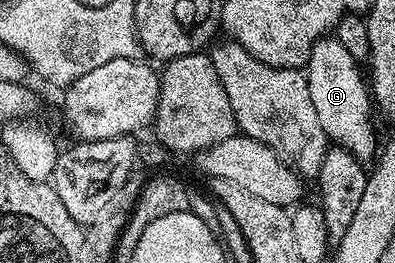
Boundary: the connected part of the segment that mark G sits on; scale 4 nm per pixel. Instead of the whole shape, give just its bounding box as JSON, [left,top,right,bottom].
[305,36,378,162]

